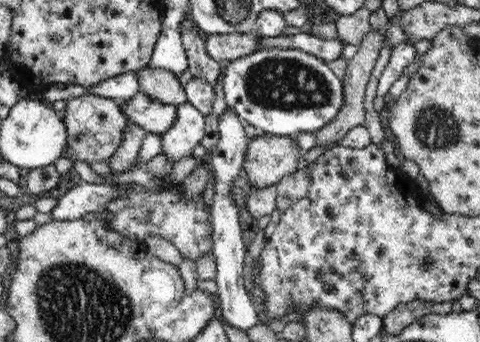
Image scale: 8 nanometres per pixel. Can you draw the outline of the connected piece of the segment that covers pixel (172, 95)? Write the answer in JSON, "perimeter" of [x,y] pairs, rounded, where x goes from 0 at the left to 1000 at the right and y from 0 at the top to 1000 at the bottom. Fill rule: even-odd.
{"perimeter":[[[304,196],[300,208],[288,213],[288,237],[292,237],[292,266],[313,278],[317,289],[329,289],[346,307],[367,307],[367,313],[392,301],[388,260],[375,249],[371,225],[358,208]]]}

